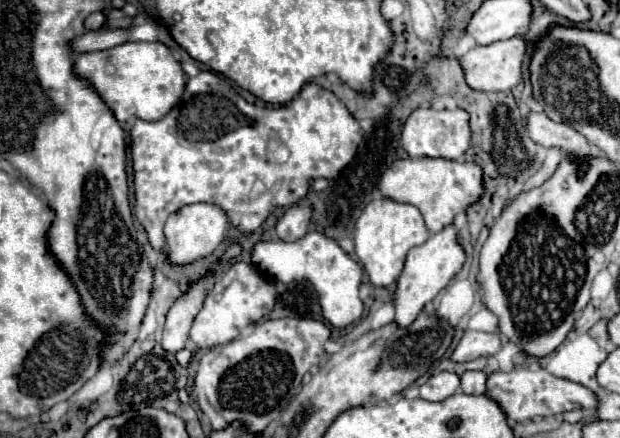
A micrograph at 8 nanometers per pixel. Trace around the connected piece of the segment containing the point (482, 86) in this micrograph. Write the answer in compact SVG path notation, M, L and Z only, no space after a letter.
M511 38L487 46L475 46L467 54L459 56L457 60L465 72L465 82L469 84L469 88L481 92L497 92L497 90L509 90L521 82L523 56L525 56L523 38Z

